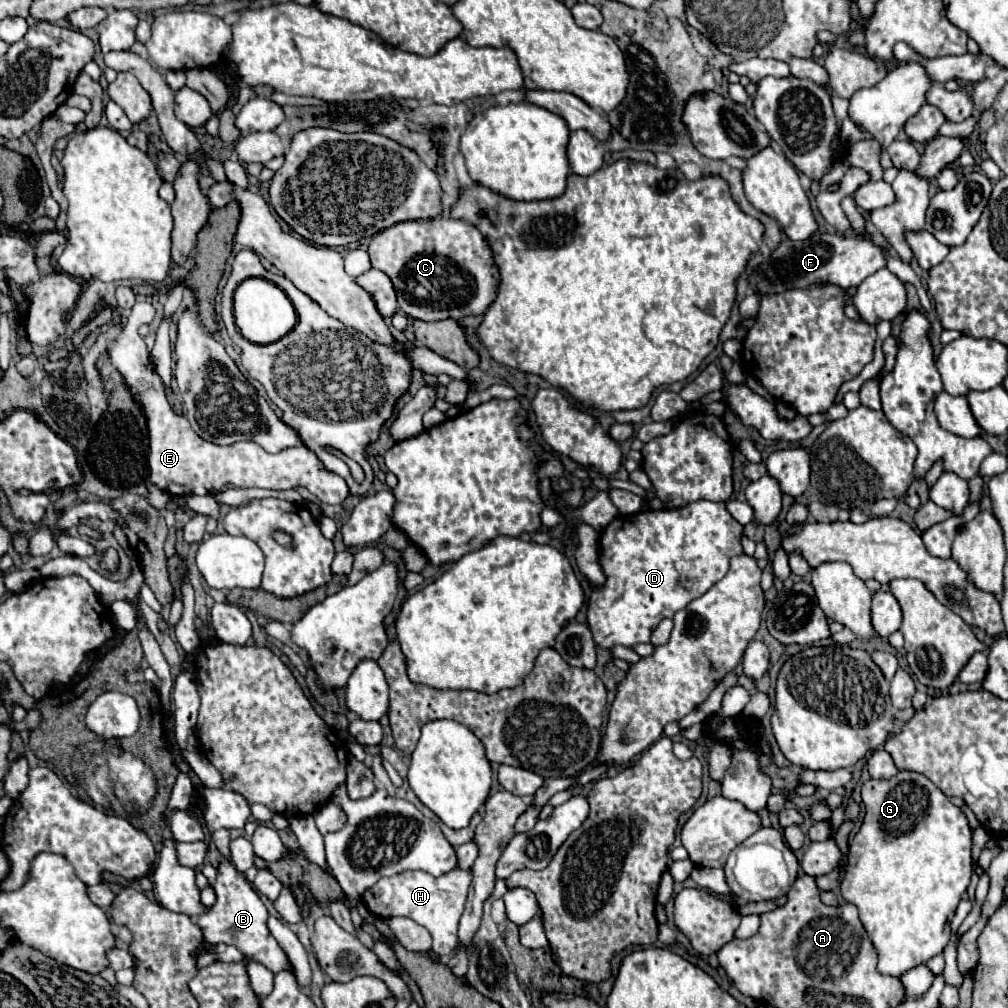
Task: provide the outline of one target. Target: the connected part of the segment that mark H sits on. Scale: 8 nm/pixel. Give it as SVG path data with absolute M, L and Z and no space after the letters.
M463 869L449 871L441 877L427 875L425 871L403 871L399 875L379 879L379 883L375 883L375 887L371 887L365 895L365 903L367 909L379 919L411 917L415 923L423 925L433 937L431 951L439 957L449 955L457 947L457 923L465 907L469 883L471 873Z

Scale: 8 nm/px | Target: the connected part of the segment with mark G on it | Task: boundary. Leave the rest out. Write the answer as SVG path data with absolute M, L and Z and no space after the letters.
M899 771L889 781L869 779L861 787L865 819L849 845L849 861L841 895L859 909L859 919L877 951L877 971L901 977L905 971L939 955L951 937L951 919L961 895L971 883L971 829L959 807L949 803L939 787L925 775Z

